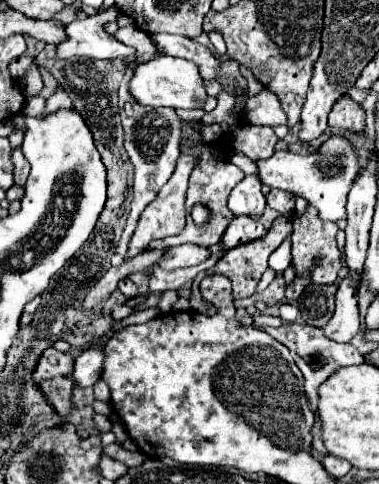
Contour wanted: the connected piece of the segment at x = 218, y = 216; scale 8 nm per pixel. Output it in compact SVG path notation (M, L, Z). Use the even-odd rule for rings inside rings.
M223 135L223 137L221 137L217 143L213 143L213 145L209 145L209 143L205 143L205 141L201 141L201 143L193 143L193 141L189 141L189 139L183 139L183 141L181 141L181 151L199 151L197 161L195 161L195 167L193 167L193 173L191 173L191 177L189 177L189 187L187 187L187 197L185 197L187 215L191 213L193 203L205 203L205 205L211 209L213 217L211 217L211 221L209 221L207 225L203 225L203 227L195 227L195 223L191 221L191 217L187 217L187 227L185 227L179 235L175 235L175 237L165 237L165 239L155 239L155 241L149 243L147 251L151 251L151 249L169 249L169 247L183 245L183 243L193 243L193 245L199 245L199 247L209 247L209 245L215 245L215 243L221 241L221 235L225 233L227 225L235 219L233 211L227 207L227 197L229 197L231 189L245 177L245 173L243 173L237 165L229 163L229 145L227 145L227 139L229 139L229 137ZM215 147L217 147L217 151L219 151L217 157L213 155L213 149L215 149Z

